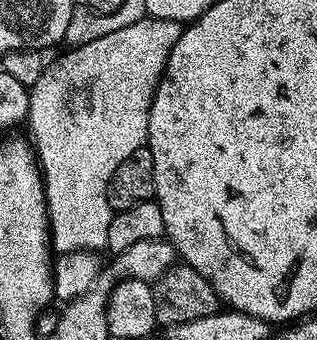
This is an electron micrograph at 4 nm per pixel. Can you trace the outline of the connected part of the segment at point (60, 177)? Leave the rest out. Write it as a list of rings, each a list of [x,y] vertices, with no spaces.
[[[142,16],[135,24],[114,25],[112,29],[107,31],[106,34],[99,35],[98,38],[91,39],[90,42],[83,43],[82,46],[75,47],[74,50],[67,51],[66,54],[59,55],[54,62],[52,59],[45,67],[45,74],[35,79],[29,92],[27,127],[29,126],[33,132],[31,142],[35,147],[37,161],[41,167],[41,177],[45,179],[45,203],[49,209],[51,246],[58,255],[61,253],[61,256],[71,255],[77,250],[97,252],[101,250],[100,246],[102,248],[108,247],[109,229],[115,213],[114,204],[109,198],[109,185],[115,176],[115,168],[119,168],[119,164],[123,164],[123,160],[127,160],[127,156],[131,156],[131,152],[135,152],[149,141],[149,117],[153,108],[153,98],[156,96],[157,86],[160,85],[161,79],[165,77],[165,66],[169,62],[169,57],[181,36],[183,26],[180,21],[175,19]]]

